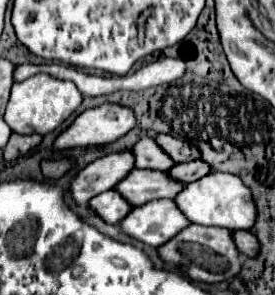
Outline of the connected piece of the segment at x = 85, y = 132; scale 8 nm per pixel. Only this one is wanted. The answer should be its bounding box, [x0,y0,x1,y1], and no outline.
[55,102,137,150]

